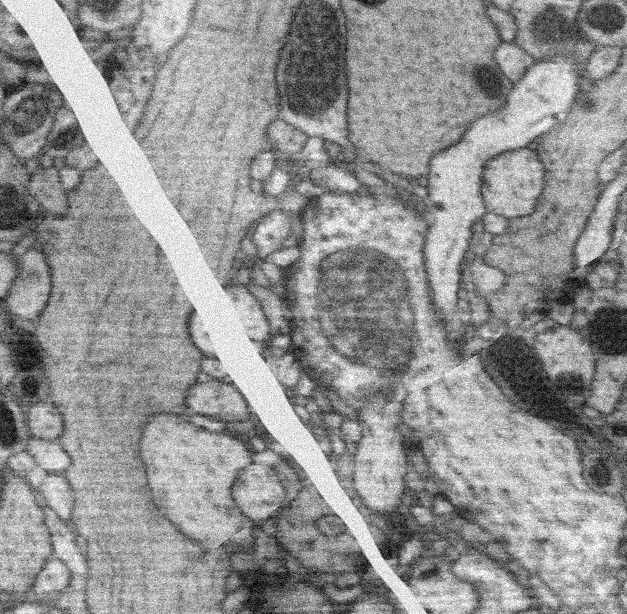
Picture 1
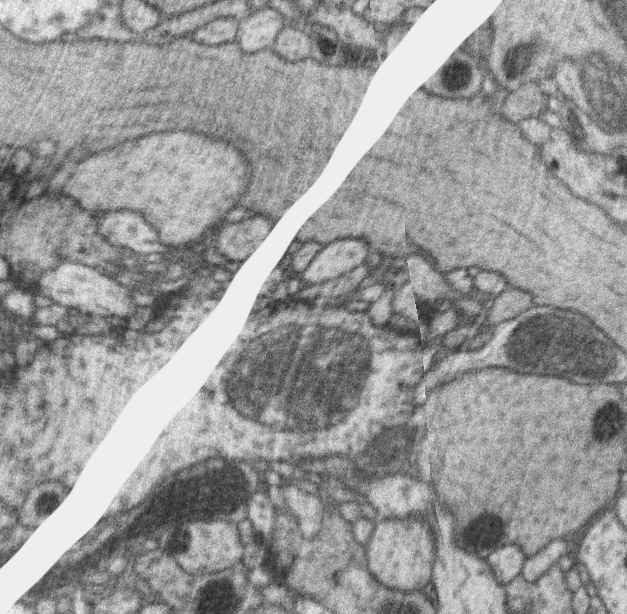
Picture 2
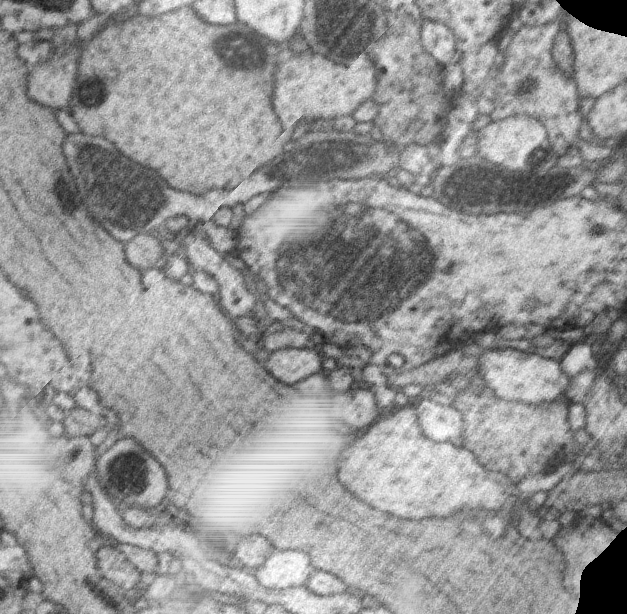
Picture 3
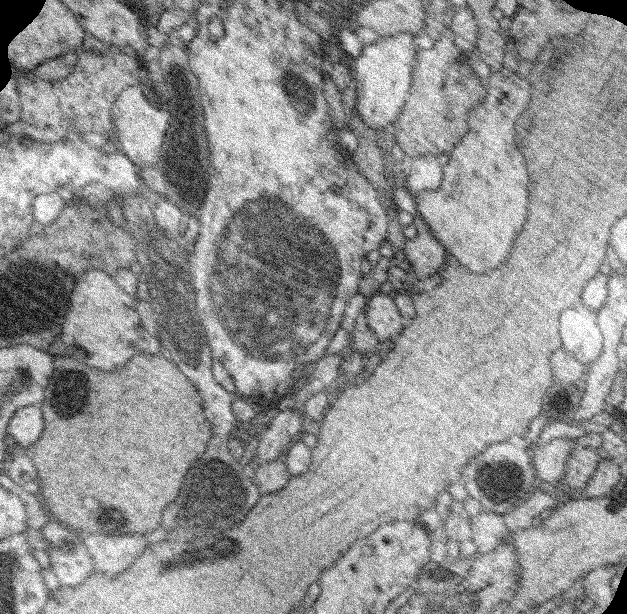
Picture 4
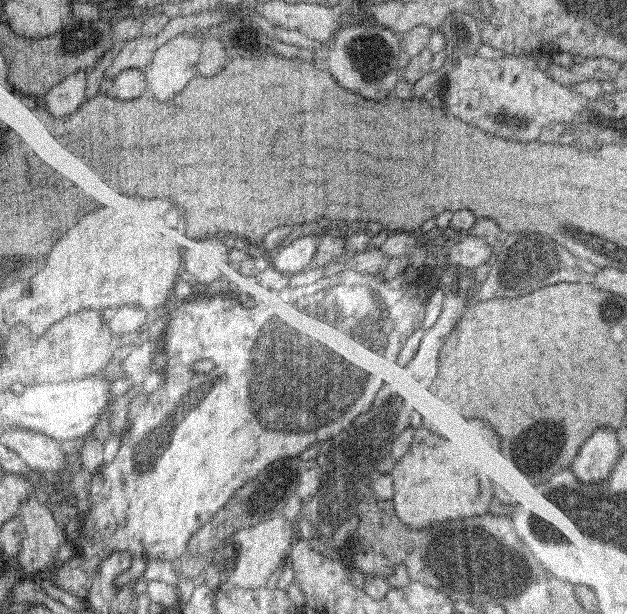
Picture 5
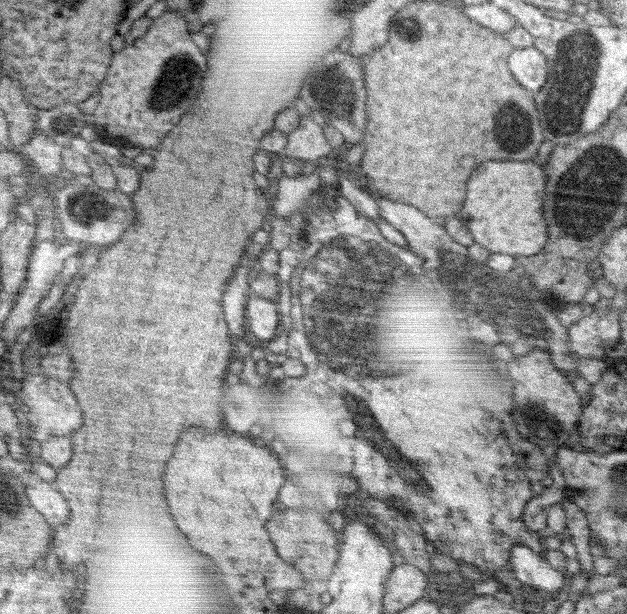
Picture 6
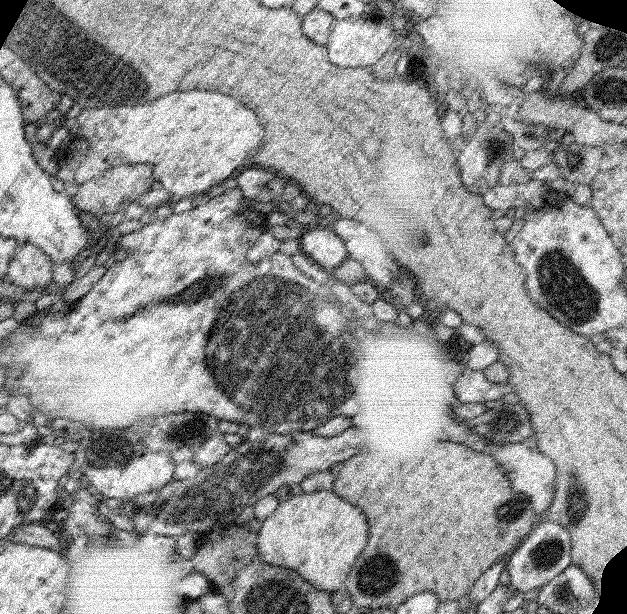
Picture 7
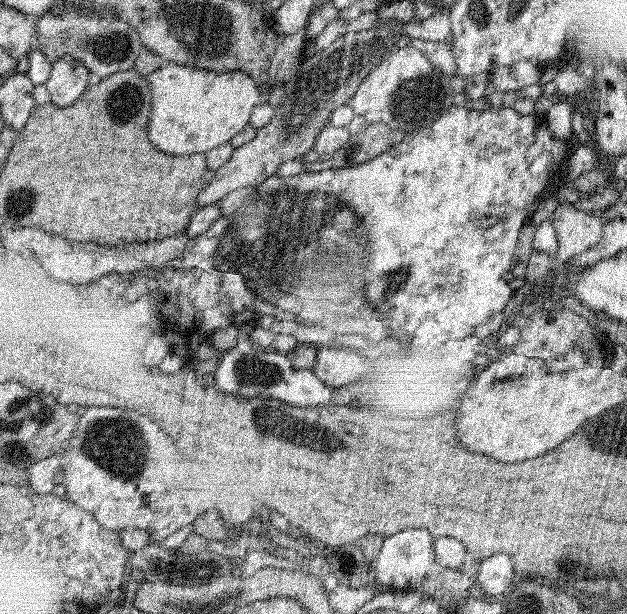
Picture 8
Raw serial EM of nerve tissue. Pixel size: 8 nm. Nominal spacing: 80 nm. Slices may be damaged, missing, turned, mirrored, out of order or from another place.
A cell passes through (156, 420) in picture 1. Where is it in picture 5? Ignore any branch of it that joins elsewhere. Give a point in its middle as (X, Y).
(119, 258)

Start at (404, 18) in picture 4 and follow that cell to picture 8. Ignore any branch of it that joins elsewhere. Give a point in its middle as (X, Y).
(577, 231)

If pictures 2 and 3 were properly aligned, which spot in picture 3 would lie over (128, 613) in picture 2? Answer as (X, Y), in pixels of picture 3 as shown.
(607, 103)

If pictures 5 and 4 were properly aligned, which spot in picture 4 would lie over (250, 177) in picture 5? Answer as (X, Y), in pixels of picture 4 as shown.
(464, 330)

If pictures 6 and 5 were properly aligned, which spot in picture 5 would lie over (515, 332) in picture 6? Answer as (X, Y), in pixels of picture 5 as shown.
(313, 513)

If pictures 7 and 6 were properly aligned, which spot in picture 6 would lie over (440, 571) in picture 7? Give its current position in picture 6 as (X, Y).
(486, 67)

